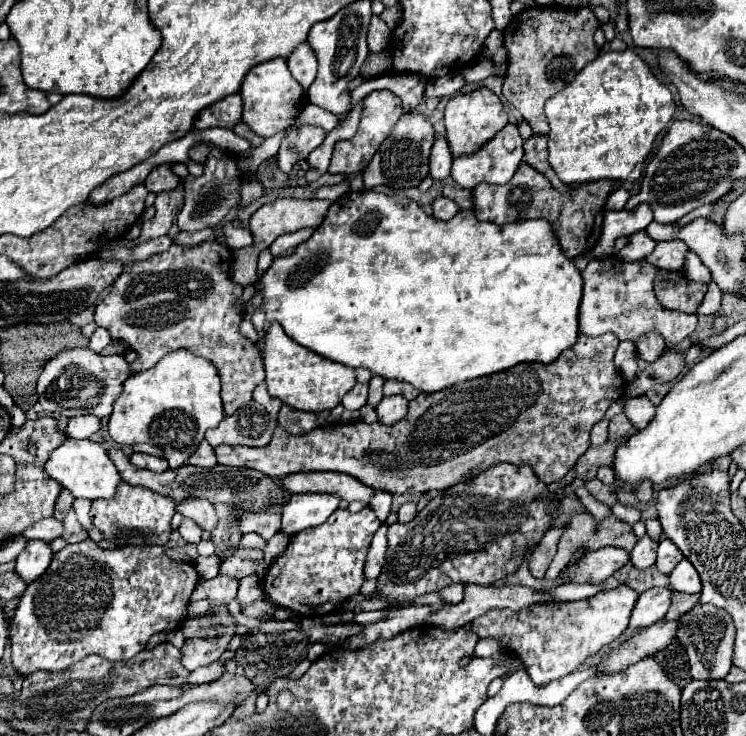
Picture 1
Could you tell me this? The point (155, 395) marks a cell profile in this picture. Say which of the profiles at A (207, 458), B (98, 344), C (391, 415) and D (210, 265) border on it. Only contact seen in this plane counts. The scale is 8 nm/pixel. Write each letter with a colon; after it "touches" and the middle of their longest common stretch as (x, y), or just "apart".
A: touches (195, 451)
B: apart
C: apart
D: touches (197, 356)

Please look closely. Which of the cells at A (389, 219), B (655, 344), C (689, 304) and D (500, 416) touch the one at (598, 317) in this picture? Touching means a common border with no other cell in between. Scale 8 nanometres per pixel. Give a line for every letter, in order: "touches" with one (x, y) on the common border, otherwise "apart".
A: touches (579, 303)
B: touches (658, 333)
C: touches (661, 303)
D: touches (602, 334)

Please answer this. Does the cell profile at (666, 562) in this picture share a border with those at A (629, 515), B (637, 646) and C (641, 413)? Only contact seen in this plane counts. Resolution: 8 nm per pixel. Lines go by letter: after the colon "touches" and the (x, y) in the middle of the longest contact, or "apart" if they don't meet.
A: apart
B: apart
C: apart

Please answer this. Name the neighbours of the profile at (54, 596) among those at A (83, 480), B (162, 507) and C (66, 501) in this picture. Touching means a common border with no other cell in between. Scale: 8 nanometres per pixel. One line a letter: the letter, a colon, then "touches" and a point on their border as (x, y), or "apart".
A: apart
B: touches (144, 545)
C: apart

